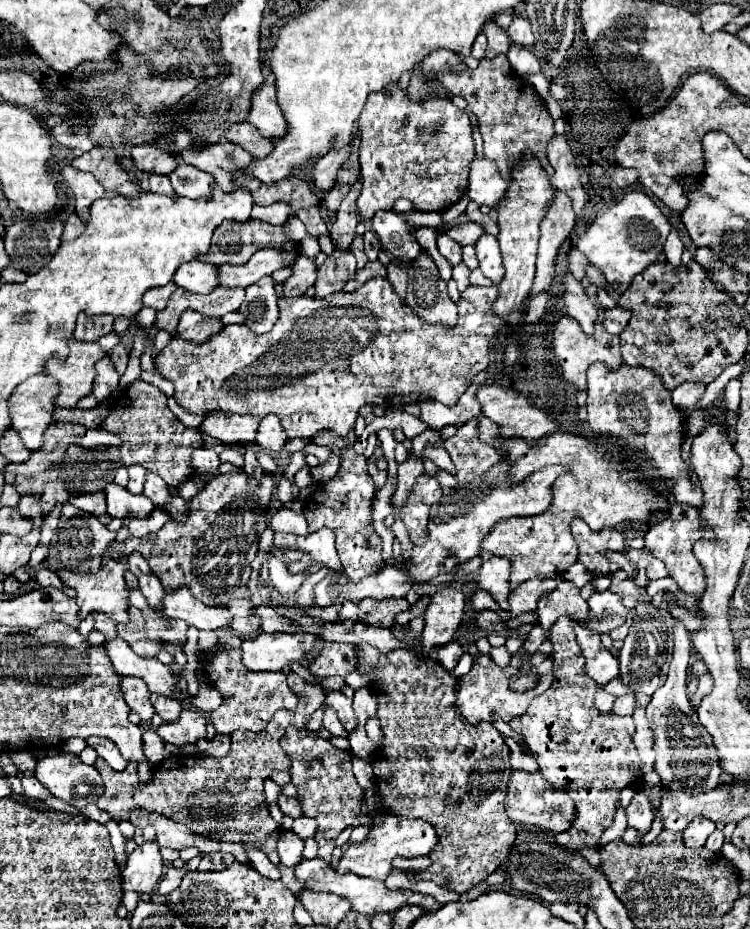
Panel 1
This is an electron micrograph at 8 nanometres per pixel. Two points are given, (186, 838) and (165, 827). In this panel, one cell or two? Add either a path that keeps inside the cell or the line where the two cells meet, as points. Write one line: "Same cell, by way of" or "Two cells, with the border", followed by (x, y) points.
Same cell, by way of (176, 835)

